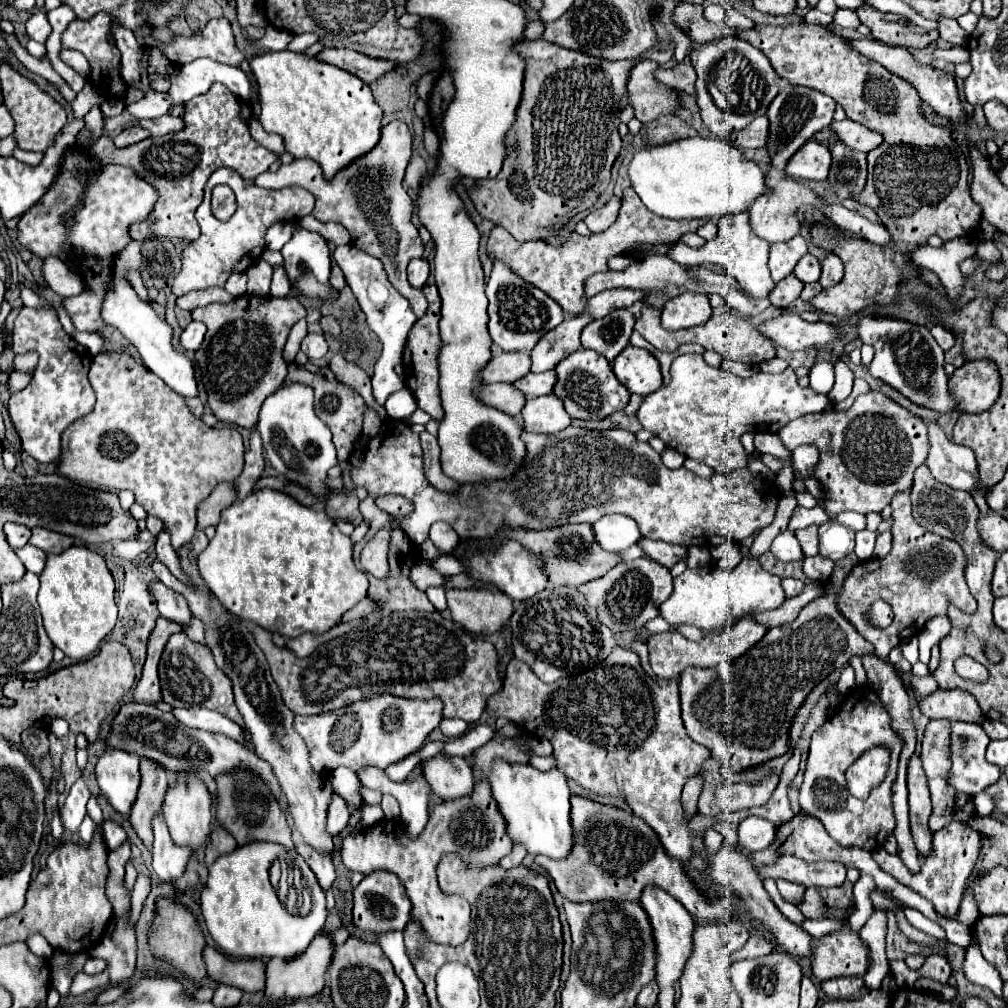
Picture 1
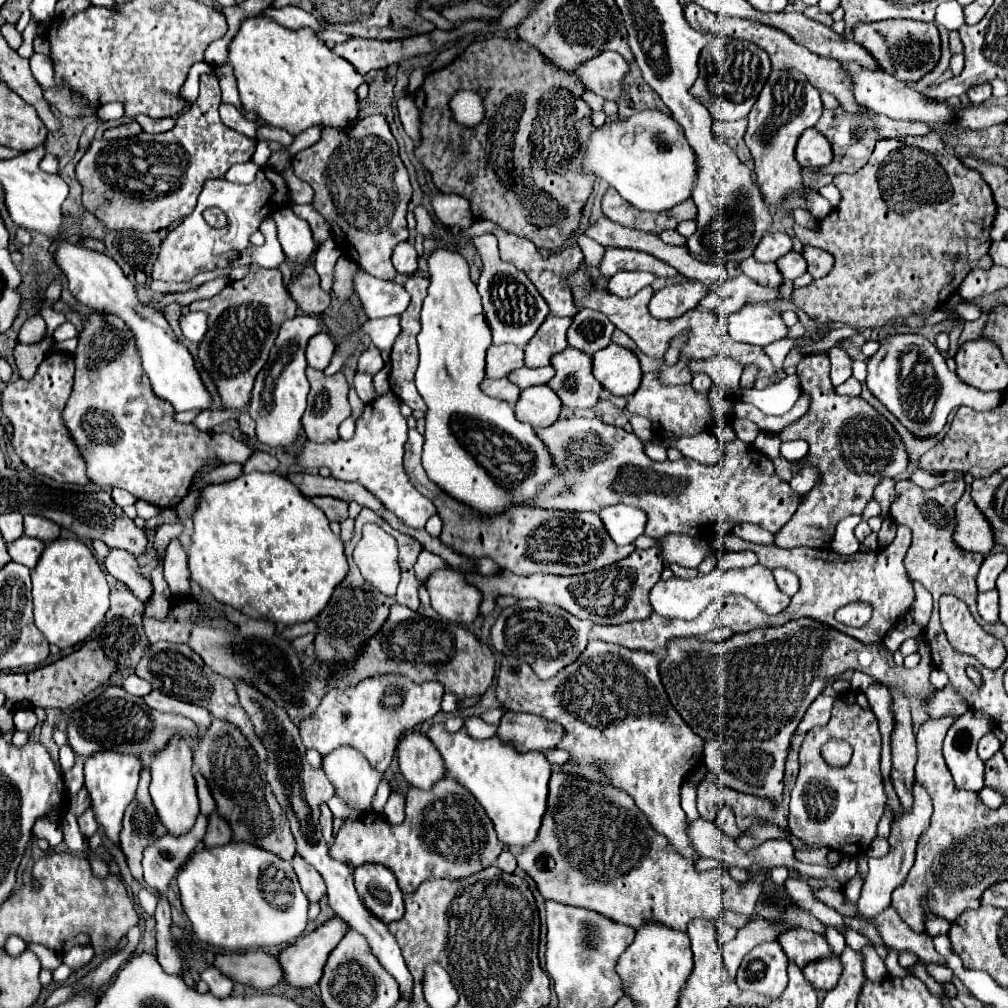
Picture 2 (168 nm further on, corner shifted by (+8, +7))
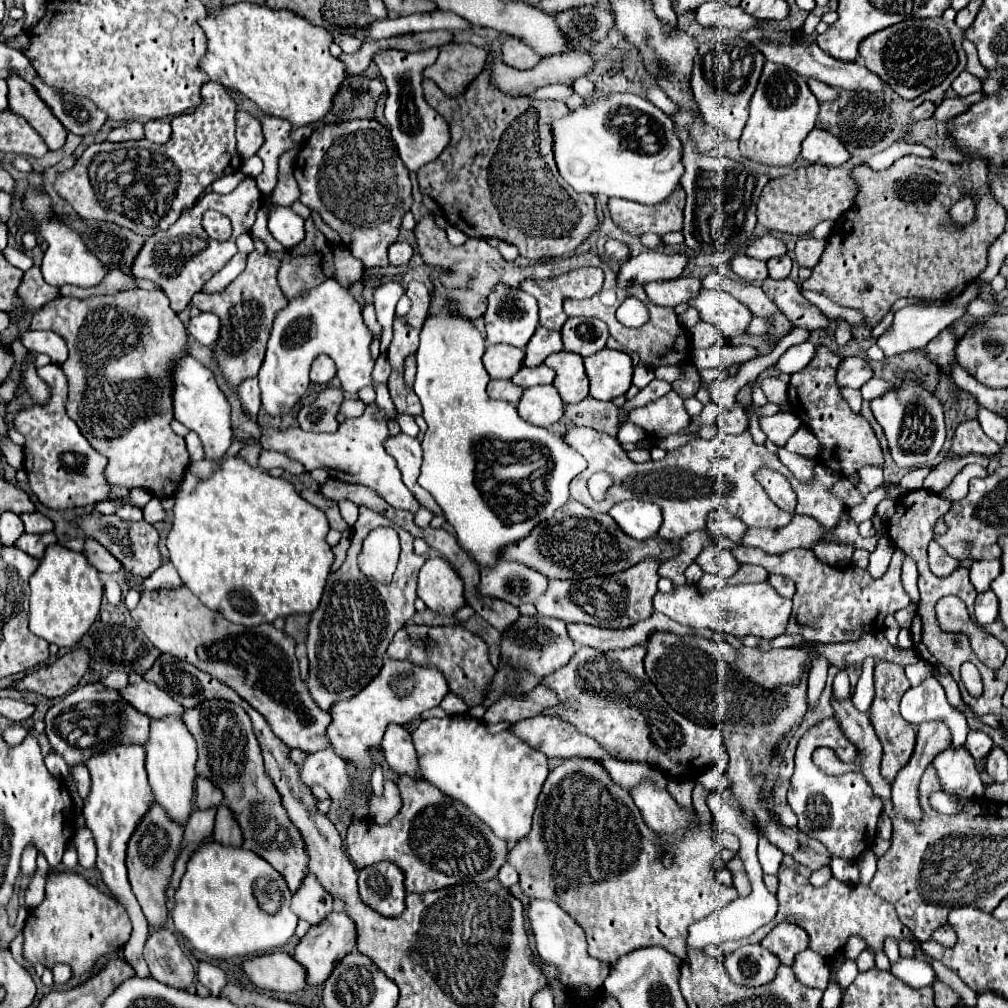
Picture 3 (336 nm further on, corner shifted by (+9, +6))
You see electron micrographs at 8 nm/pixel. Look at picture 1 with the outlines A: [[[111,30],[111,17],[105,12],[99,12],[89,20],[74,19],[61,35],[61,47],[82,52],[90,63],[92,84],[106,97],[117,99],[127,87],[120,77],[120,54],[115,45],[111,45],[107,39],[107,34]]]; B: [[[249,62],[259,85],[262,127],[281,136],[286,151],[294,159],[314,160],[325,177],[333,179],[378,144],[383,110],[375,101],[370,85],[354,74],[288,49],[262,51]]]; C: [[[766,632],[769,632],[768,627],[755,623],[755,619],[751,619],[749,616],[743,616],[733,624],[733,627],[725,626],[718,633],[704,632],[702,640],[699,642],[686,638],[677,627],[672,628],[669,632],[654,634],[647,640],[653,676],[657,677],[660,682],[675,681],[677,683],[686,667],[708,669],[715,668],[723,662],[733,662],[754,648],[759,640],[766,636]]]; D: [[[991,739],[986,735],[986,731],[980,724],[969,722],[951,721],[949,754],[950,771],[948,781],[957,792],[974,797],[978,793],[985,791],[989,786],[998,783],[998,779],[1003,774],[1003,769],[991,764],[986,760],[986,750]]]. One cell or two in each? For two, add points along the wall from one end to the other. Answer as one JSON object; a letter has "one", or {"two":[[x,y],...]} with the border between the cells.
{"A":"one","B":"one","C":"one","D":"one"}

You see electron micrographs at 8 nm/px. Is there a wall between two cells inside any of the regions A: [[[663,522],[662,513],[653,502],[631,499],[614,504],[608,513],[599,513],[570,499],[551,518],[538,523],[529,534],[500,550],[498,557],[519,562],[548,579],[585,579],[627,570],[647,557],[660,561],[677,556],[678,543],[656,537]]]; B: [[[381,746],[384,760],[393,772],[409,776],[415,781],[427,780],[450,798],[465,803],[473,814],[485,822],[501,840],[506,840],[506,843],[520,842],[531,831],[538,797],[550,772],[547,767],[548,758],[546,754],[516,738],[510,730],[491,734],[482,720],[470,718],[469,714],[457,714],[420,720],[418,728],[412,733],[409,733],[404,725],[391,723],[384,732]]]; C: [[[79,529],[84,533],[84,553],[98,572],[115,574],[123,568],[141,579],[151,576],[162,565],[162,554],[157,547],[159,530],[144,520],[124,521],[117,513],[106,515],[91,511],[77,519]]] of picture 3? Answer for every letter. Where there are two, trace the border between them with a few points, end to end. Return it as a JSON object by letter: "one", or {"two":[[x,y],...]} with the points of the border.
{"A":{"two":[[608,513],[615,524],[627,535],[637,540],[655,537]]},"B":{"two":[[411,733],[410,735],[418,758],[418,778]]},"C":{"two":[[85,538],[92,537],[96,539],[124,567]]}}

